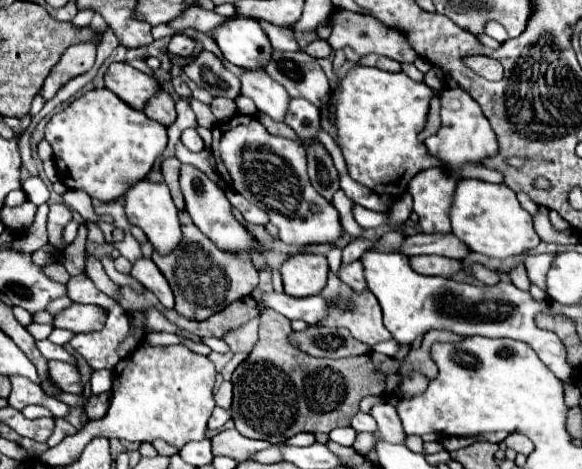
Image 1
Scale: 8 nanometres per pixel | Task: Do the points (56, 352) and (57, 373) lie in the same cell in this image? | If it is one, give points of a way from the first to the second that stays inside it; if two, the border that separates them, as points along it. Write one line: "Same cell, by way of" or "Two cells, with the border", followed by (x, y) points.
Two cells, with the border (47, 360), (58, 360), (72, 364), (73, 366), (76, 365)

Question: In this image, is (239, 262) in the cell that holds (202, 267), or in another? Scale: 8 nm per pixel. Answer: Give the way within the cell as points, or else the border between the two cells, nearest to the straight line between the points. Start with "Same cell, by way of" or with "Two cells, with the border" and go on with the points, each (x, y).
Same cell, by way of (220, 260)

